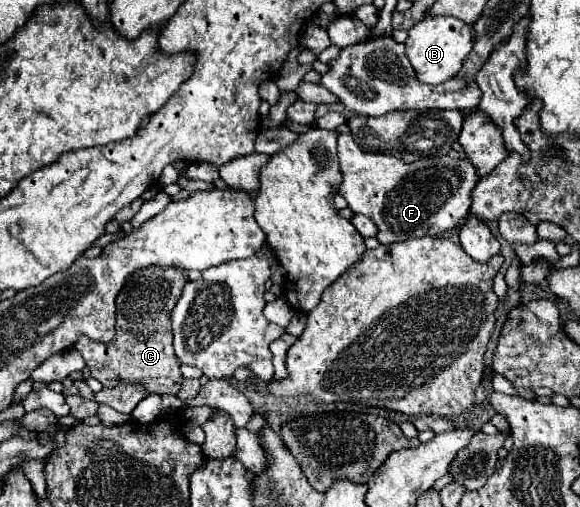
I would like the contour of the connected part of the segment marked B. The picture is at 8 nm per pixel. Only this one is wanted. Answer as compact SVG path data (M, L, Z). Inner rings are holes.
M424 17L422 21L418 21L408 31L406 57L410 59L420 83L440 85L440 83L446 83L448 79L452 79L460 71L462 61L472 51L472 45L474 45L472 27L462 23L460 19L454 19L454 17Z

